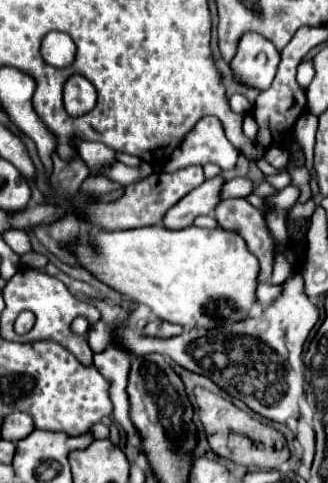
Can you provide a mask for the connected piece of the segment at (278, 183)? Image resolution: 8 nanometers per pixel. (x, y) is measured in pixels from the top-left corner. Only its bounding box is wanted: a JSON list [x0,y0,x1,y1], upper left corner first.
[265,172,291,190]

